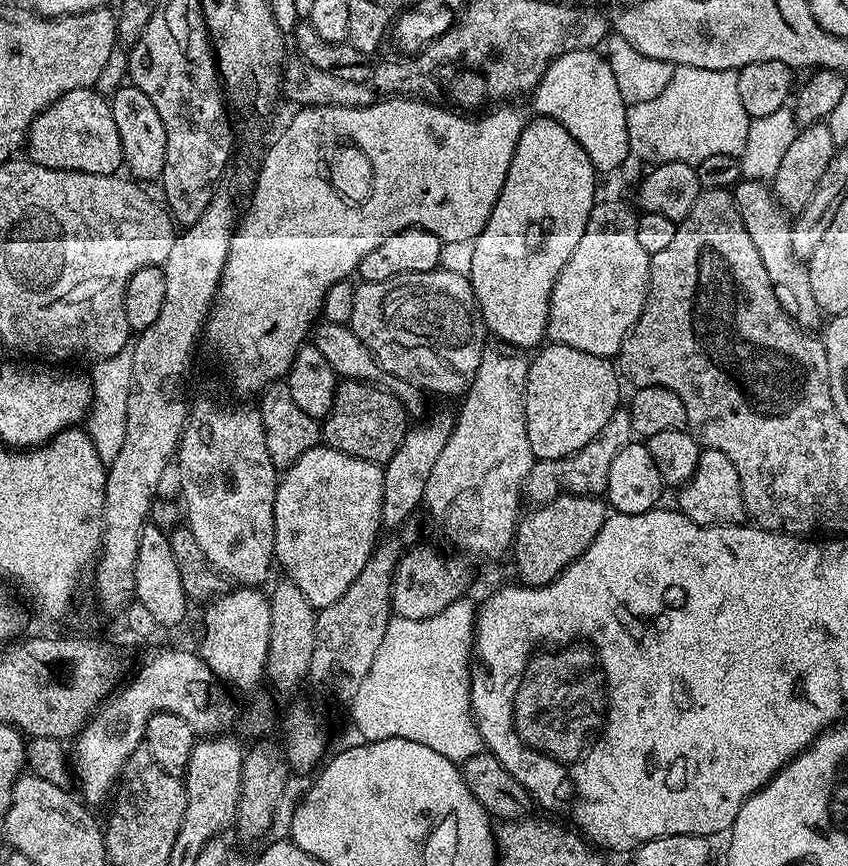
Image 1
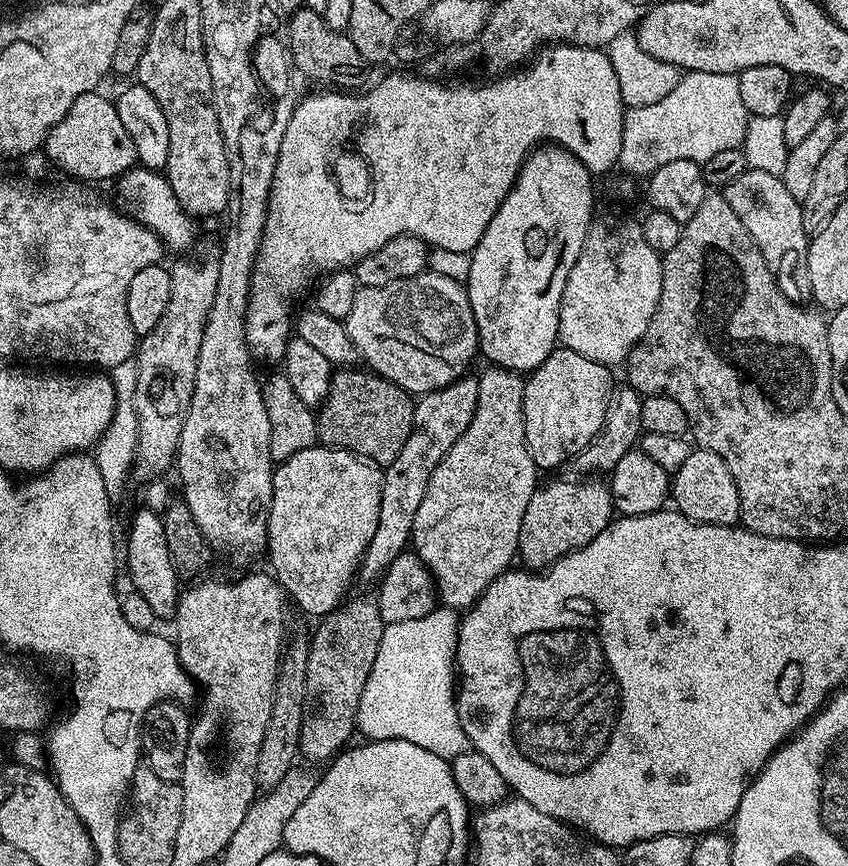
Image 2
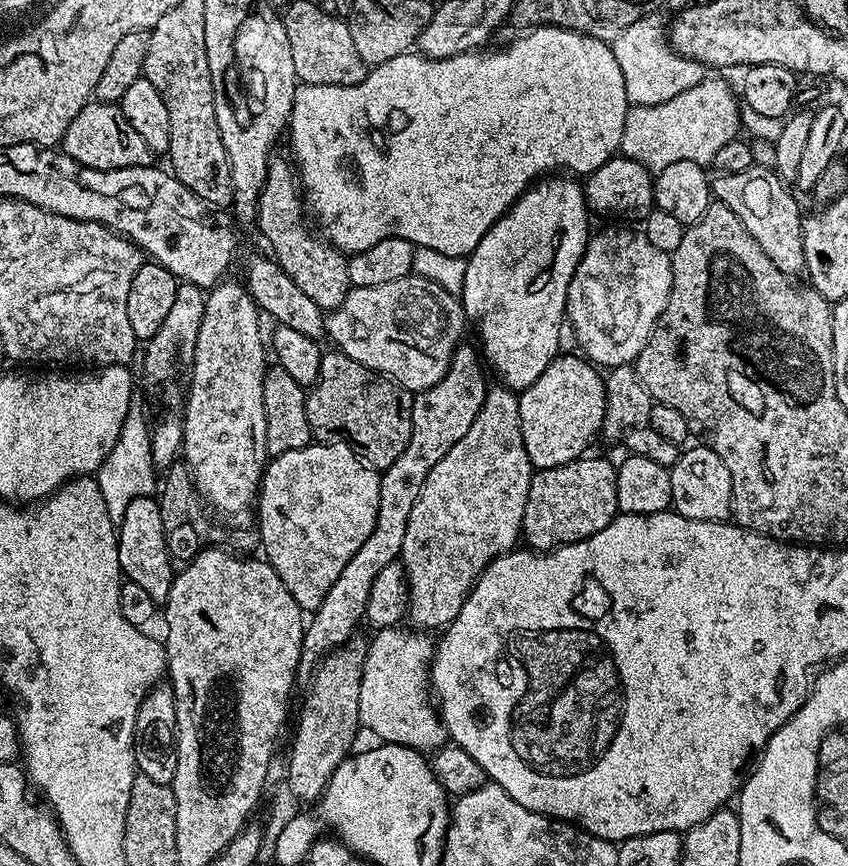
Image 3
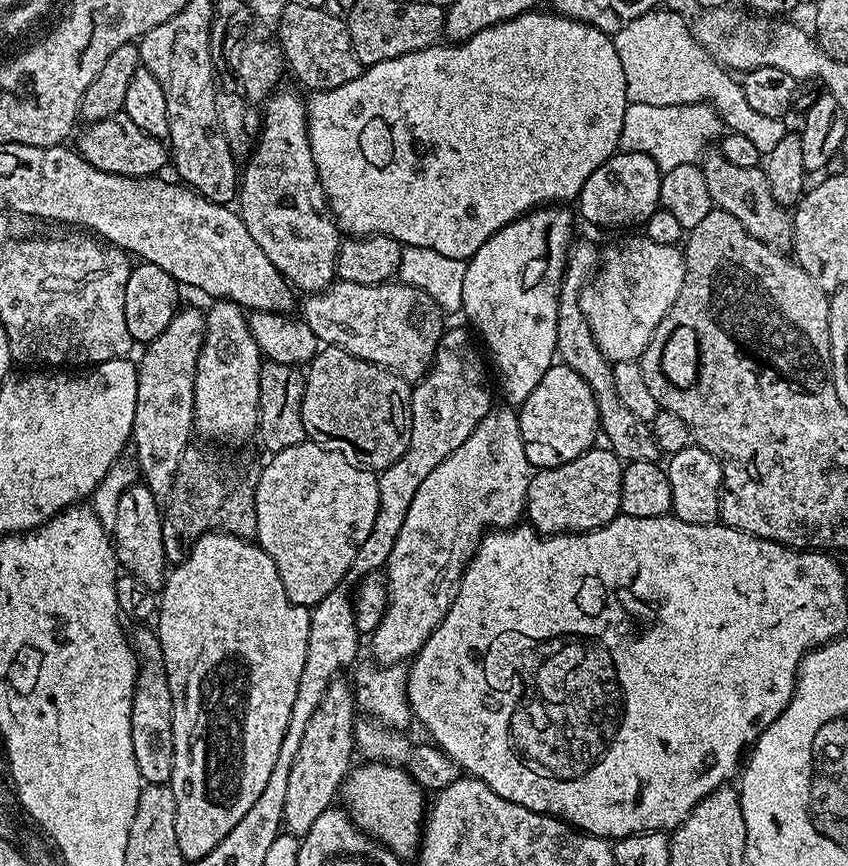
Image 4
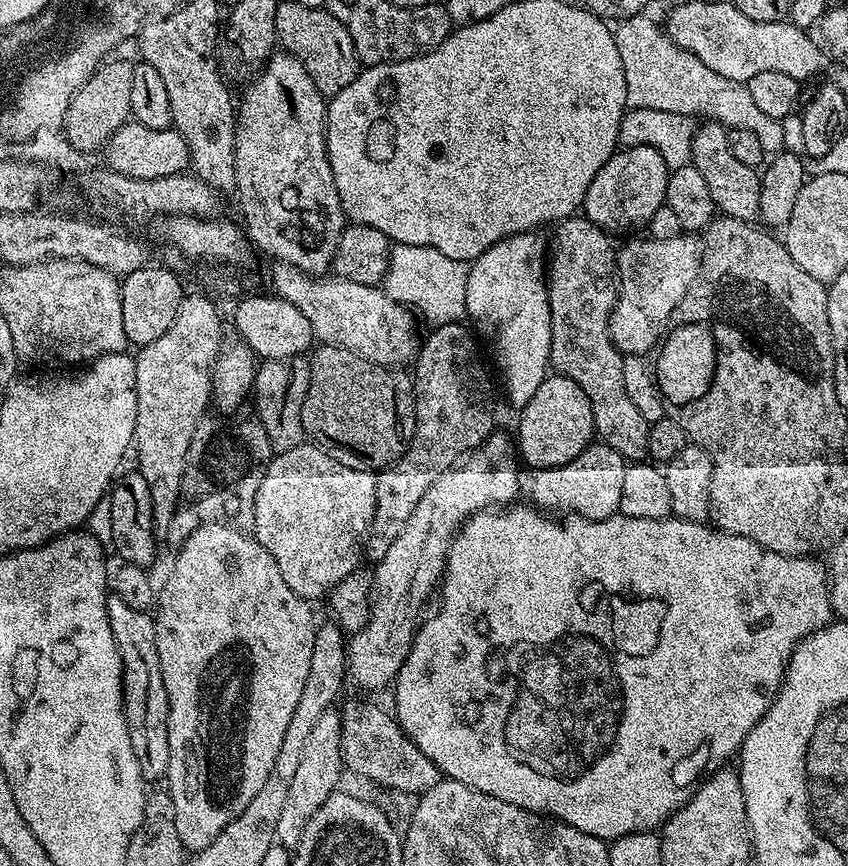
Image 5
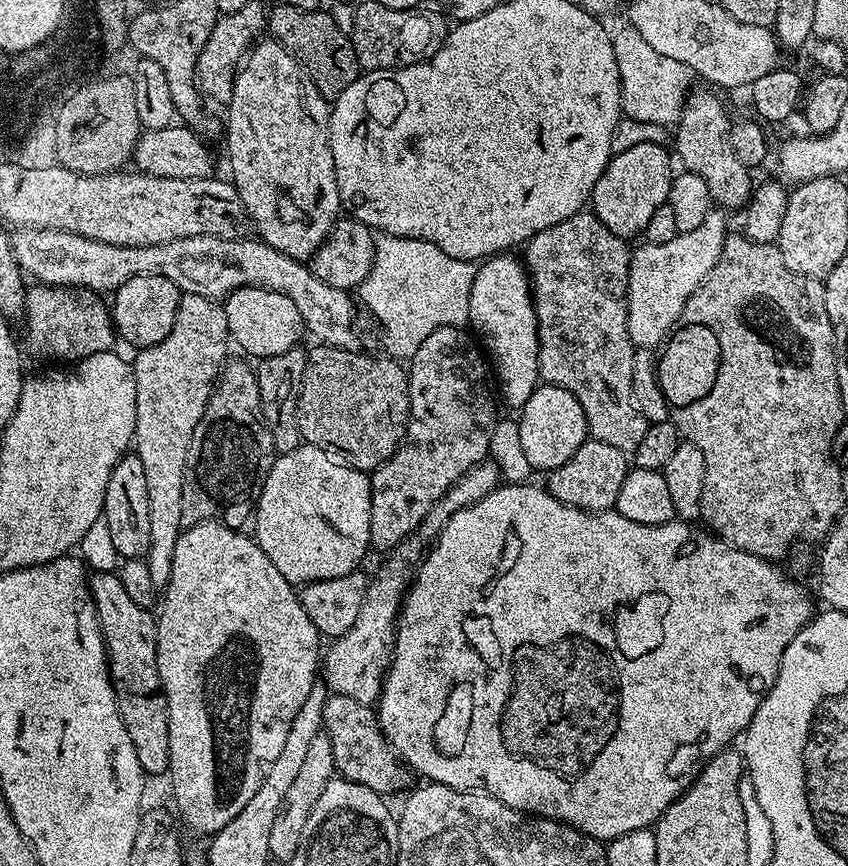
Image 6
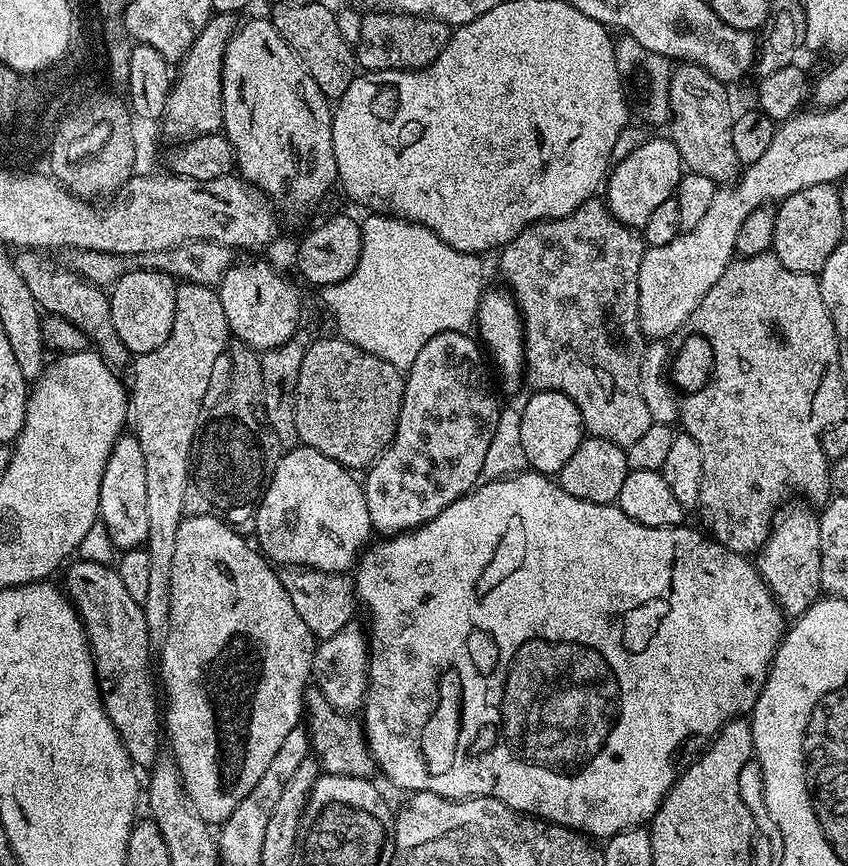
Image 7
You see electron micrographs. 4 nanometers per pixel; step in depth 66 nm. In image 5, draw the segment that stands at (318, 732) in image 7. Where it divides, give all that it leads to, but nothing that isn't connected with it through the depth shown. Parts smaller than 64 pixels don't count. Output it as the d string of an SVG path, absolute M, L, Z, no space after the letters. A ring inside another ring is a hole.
M348 700L343 701L344 708L339 709L340 721L342 722L342 754L344 755L344 767L349 773L361 776L364 780L369 780L372 784L381 784L384 788L393 788L396 792L413 792L419 794L430 790L441 780L442 774L434 766L422 750L418 750L415 742L407 736L400 728L399 722L391 711L383 712L376 704L371 704L368 700Z

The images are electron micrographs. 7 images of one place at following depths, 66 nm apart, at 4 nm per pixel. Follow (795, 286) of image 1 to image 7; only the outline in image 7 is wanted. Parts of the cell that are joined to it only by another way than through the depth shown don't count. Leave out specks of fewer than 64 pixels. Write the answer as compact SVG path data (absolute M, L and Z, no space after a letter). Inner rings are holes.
M677 63L671 69L668 88L670 139L681 155L683 167L706 174L717 186L728 186L741 175L742 165L734 154L732 121L734 111L728 101L729 89L696 64Z

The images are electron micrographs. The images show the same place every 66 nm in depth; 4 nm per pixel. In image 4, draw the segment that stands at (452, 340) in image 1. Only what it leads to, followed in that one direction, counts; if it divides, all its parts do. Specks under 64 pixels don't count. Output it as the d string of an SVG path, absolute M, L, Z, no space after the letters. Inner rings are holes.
M340 280L332 287L307 297L302 319L314 330L321 345L341 348L366 362L397 372L403 380L415 382L428 373L428 367L436 353L440 336L446 330L445 313L425 292L409 284L389 282L387 284L355 284Z

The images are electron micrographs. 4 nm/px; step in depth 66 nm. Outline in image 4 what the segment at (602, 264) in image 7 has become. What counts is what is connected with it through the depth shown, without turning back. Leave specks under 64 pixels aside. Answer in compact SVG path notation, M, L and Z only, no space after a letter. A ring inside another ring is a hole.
M577 239L568 246L568 263L564 266L564 276L560 279L560 296L558 297L558 334L556 350L559 359L566 366L578 370L582 378L592 387L592 393L600 415L600 432L606 439L607 447L615 456L624 462L659 461L662 453L652 433L651 423L635 414L630 414L626 406L622 406L622 398L618 398L618 390L614 390L612 364L598 350L598 342L594 342L594 334L582 314L580 292L585 284L591 281L602 264L602 252L588 240Z

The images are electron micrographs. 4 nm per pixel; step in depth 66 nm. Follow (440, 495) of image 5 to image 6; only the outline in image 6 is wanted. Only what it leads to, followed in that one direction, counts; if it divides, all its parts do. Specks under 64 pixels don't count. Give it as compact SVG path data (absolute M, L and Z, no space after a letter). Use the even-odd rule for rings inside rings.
M485 462L471 468L450 491L432 507L430 514L421 522L418 535L413 534L397 544L394 551L387 557L384 568L380 568L368 582L368 589L362 602L362 610L350 626L345 636L335 637L332 644L327 645L322 656L322 678L337 696L349 696L369 706L375 705L380 699L380 689L384 687L384 677L388 665L392 662L392 653L396 642L396 626L400 618L400 609L409 587L414 579L414 569L419 565L426 552L426 544L419 540L431 541L439 536L444 524L454 513L486 498L501 483L502 477L496 463ZM393 555L393 556L392 556ZM392 556L392 557L391 557Z

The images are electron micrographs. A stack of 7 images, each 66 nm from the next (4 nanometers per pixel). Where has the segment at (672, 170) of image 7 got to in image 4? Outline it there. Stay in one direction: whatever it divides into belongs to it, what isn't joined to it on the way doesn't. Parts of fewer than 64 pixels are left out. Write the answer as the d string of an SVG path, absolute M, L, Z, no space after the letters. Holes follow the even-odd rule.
M619 151L583 183L576 199L581 216L594 226L645 225L660 205L662 173L649 155Z

